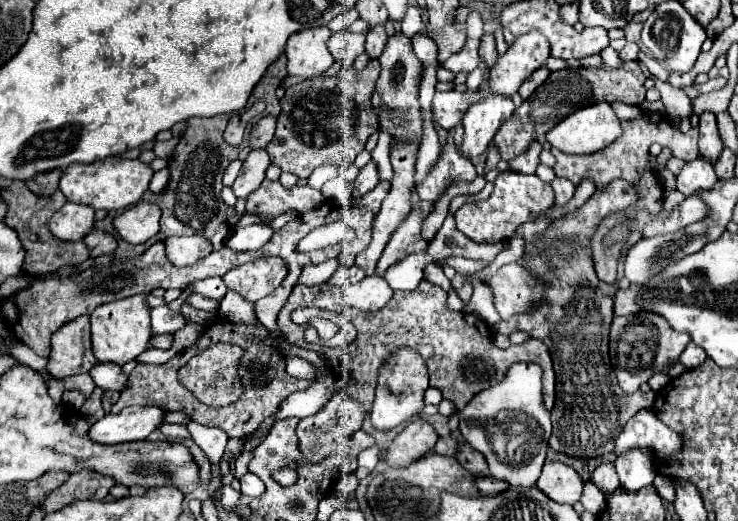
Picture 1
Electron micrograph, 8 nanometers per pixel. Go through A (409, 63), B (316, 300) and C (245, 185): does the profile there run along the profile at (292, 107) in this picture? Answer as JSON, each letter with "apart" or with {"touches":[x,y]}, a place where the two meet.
{"A":{"touches":[373,95]},"B":"apart","C":{"touches":[268,155]}}

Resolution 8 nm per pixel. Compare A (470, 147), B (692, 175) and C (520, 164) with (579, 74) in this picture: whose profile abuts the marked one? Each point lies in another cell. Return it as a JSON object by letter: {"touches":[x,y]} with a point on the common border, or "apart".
{"A":{"touches":[502,124]},"B":"apart","C":{"touches":[524,150]}}

